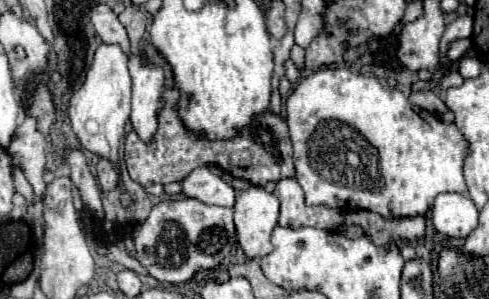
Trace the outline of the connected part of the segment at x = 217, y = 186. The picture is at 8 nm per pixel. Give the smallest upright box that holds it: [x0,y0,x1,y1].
[184,166,236,206]

